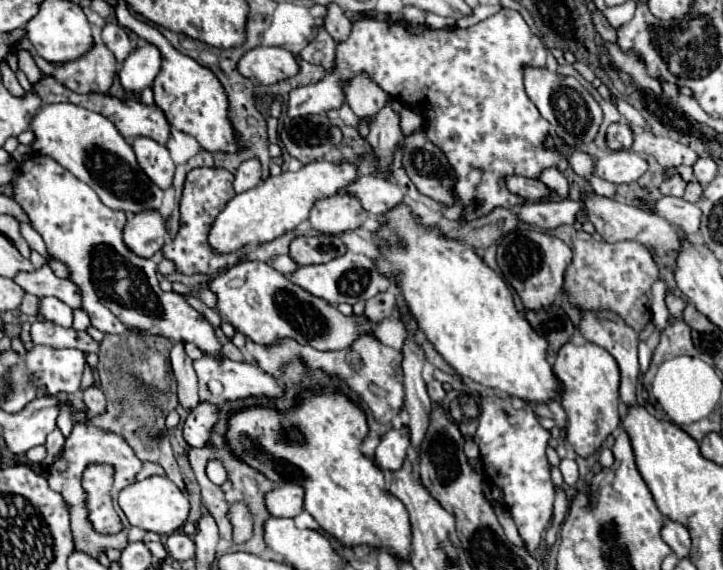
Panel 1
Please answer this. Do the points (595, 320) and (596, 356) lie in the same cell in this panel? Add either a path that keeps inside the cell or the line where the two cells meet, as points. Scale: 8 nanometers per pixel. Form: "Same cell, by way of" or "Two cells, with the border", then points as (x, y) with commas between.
Two cells, with the border (576, 335), (582, 336), (584, 339), (603, 347), (618, 362), (621, 375), (619, 398), (621, 399), (622, 409)

